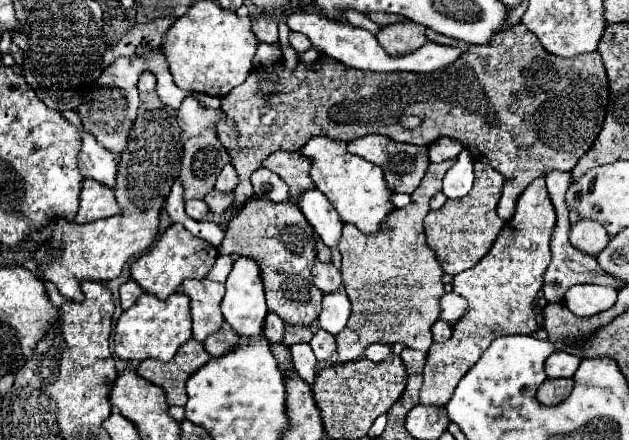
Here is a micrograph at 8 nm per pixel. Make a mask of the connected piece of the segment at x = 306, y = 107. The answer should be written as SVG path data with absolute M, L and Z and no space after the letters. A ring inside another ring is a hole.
M517 23L493 37L491 45L471 45L461 57L433 73L377 73L347 67L333 57L321 57L319 65L309 69L299 63L297 71L285 69L281 63L277 69L279 89L271 97L259 93L259 75L251 73L245 83L235 87L229 95L221 99L221 107L227 113L217 125L217 137L227 149L233 167L239 175L239 185L235 189L235 207L253 195L251 173L261 167L261 161L273 151L299 151L311 137L327 135L339 141L353 141L363 135L379 133L401 143L431 145L441 137L457 139L475 161L487 163L505 177L505 187L497 213L503 221L509 221L515 211L515 201L523 189L535 179L543 177L547 171L571 171L581 155L585 155L595 143L607 103L609 103L609 81L603 67L603 59L597 51L577 55L571 59L557 57L549 53L539 39L523 25ZM403 115L417 115L421 125L415 129L405 129L401 125Z

